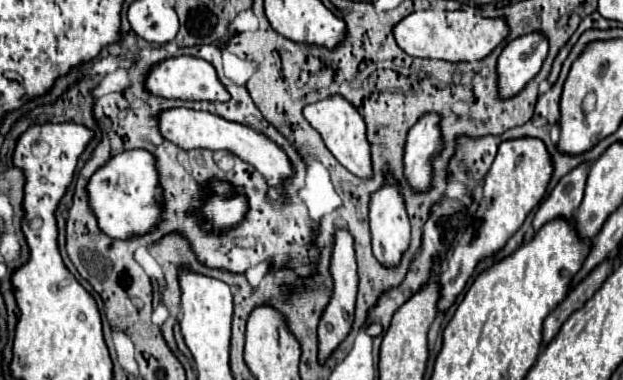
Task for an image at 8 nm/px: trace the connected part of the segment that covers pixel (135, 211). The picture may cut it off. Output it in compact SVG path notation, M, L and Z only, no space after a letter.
M143 149L123 151L99 167L85 185L87 203L97 217L99 229L113 239L127 239L133 233L147 233L159 219L161 189L151 153Z

